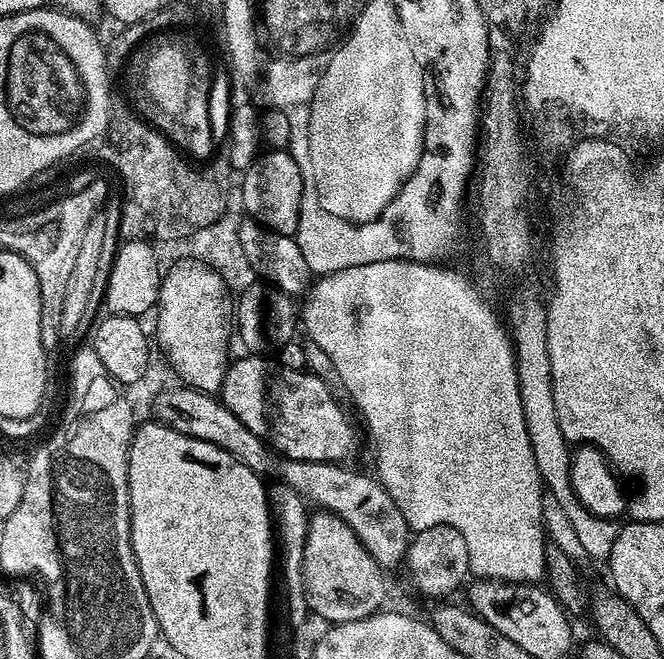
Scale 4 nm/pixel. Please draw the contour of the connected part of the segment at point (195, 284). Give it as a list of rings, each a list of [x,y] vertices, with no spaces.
[[[182,260],[173,263],[163,273],[155,331],[160,335],[160,344],[164,347],[164,356],[168,359],[165,361],[187,387],[209,394],[219,393],[223,389],[224,376],[230,363],[228,340],[234,336],[234,296],[224,279],[210,265],[204,261]]]

